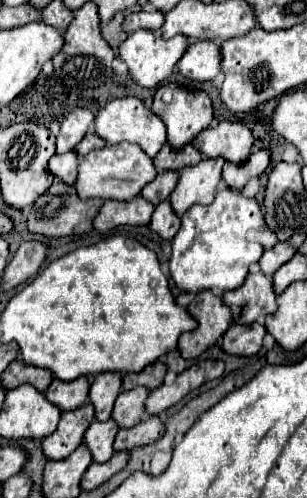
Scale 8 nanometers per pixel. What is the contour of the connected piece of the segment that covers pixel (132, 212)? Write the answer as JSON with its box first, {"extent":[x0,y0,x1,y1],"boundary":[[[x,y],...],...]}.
{"extent":[93,196,153,234],"boundary":[[[137,196],[135,200],[129,202],[117,202],[117,200],[107,200],[99,214],[93,220],[93,228],[101,234],[117,228],[117,226],[145,226],[149,224],[153,214],[153,208],[143,196]]]}

